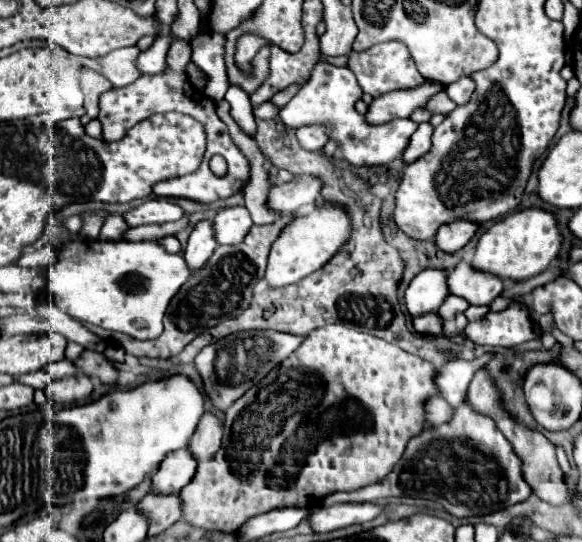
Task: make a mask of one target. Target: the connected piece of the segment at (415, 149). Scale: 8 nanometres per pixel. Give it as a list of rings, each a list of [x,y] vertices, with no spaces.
[[[429,122],[419,124],[417,132],[411,136],[411,142],[403,154],[405,164],[411,164],[411,160],[417,160],[419,156],[423,156],[425,152],[429,152],[431,148],[431,134],[433,134],[433,126]]]

